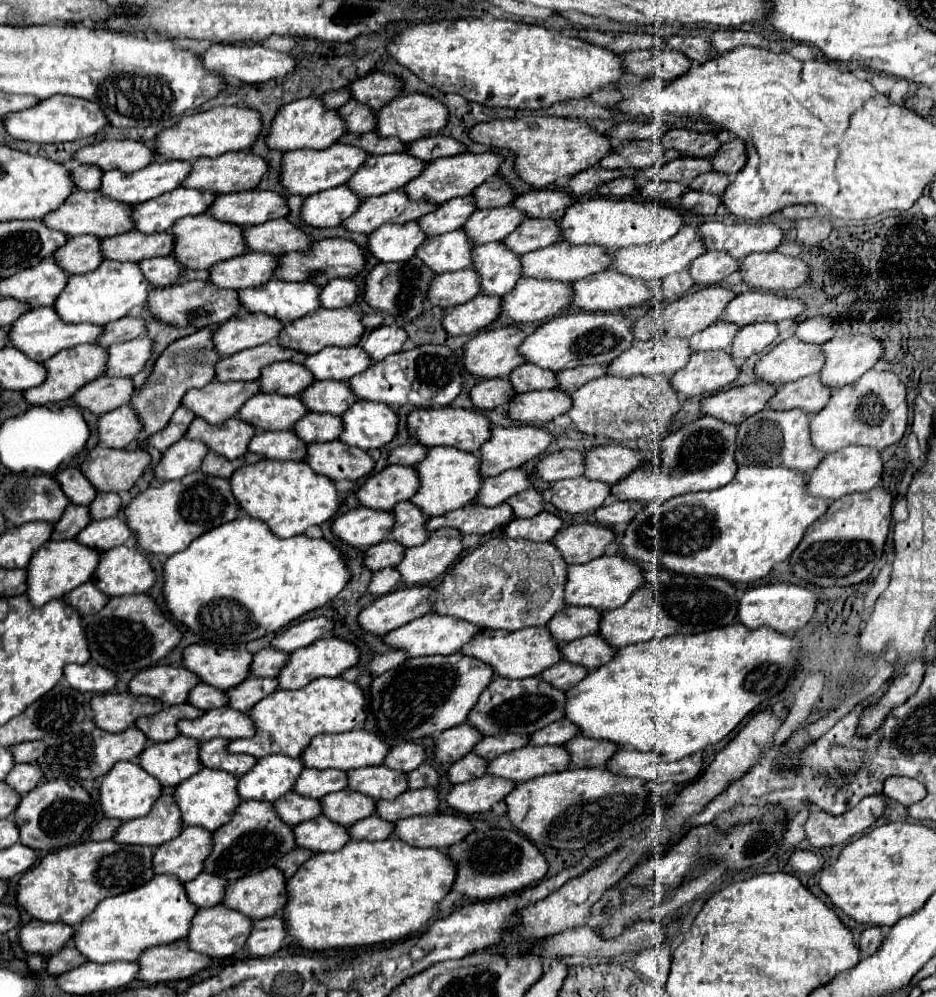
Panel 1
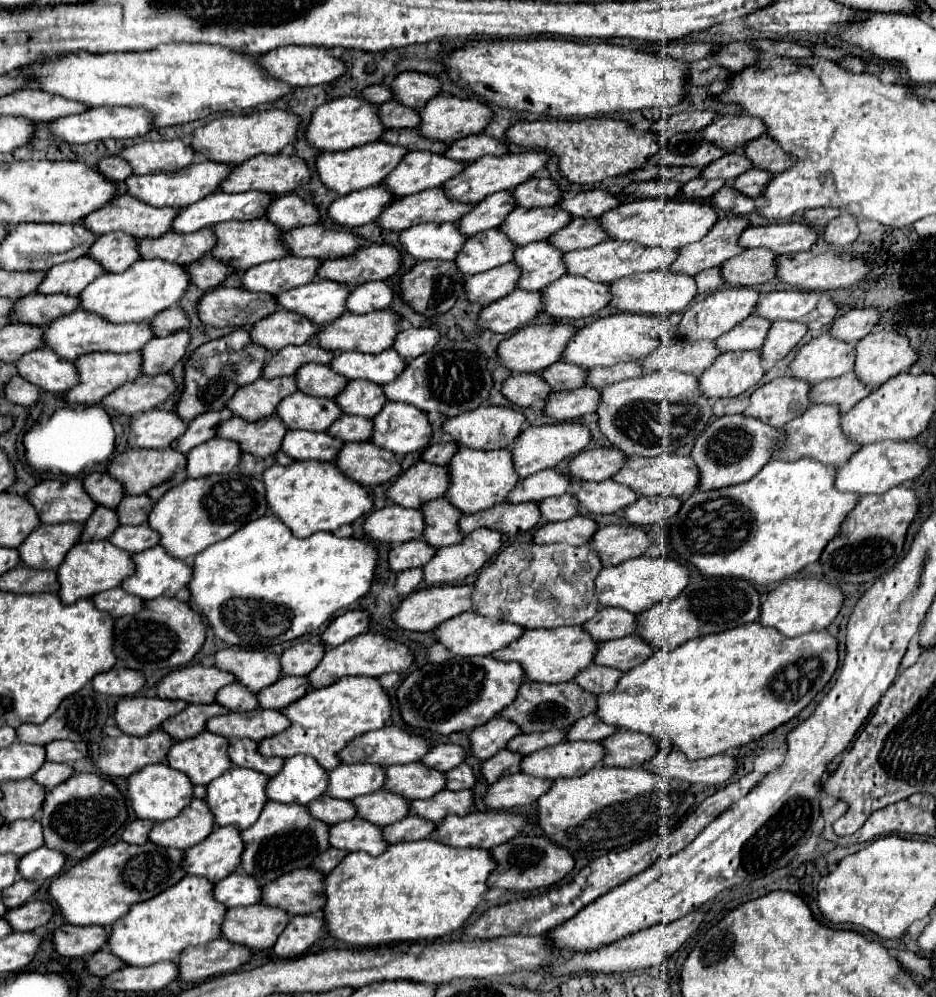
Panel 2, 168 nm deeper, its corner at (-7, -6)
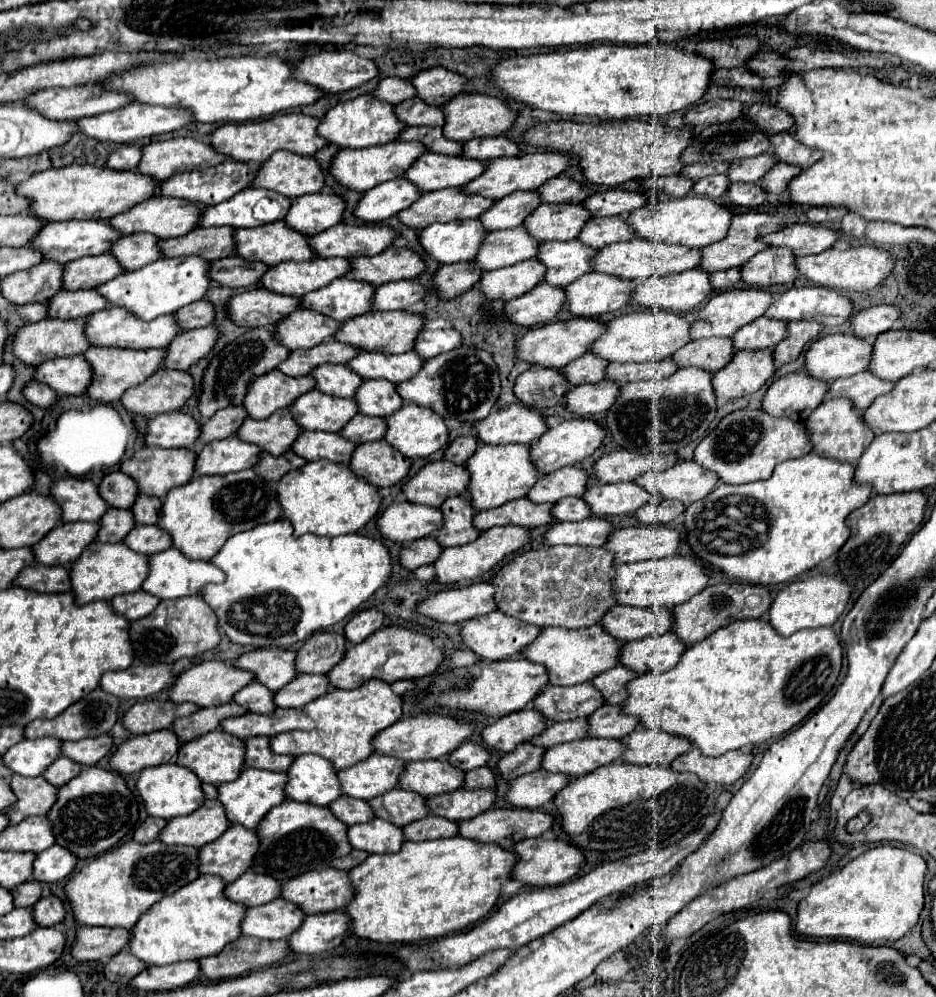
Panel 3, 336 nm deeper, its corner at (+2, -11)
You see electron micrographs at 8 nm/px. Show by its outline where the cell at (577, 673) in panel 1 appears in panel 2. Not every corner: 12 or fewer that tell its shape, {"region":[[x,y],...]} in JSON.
{"region":[[591,663],[575,677],[585,691],[613,691],[623,673]]}

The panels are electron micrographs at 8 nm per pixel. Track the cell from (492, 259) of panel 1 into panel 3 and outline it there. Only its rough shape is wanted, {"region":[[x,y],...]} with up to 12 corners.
{"region":[[578,240],[540,244],[542,284],[564,288],[590,272],[594,248]]}

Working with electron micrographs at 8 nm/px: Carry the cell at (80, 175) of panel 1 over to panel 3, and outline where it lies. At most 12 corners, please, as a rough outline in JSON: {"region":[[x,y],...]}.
{"region":[[120,146],[106,166],[118,172],[134,170],[138,146]]}

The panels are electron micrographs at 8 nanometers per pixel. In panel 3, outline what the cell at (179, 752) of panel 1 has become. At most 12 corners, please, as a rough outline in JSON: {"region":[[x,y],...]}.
{"region":[[214,730],[182,744],[176,764],[206,784],[232,782],[244,742]]}

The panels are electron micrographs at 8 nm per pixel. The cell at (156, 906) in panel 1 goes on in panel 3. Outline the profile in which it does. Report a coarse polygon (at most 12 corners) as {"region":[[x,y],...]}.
{"region":[[198,876],[140,916],[148,966],[198,960],[240,936],[244,906]]}

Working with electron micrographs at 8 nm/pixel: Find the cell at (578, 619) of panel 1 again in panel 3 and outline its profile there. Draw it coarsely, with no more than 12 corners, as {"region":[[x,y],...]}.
{"region":[[614,606],[600,620],[622,642],[670,630],[668,608]]}

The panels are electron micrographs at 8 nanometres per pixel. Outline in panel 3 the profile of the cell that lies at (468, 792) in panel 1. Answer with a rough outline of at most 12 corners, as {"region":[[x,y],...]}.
{"region":[[536,770],[510,782],[506,804],[540,808],[568,776]]}

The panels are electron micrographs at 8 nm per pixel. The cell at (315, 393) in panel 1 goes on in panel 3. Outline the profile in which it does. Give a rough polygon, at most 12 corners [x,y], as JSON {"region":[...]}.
{"region":[[364,380],[358,414],[382,418],[402,406],[396,384]]}

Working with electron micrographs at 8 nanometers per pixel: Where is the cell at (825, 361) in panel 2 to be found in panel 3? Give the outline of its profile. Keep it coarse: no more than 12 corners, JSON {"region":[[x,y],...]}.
{"region":[[826,334],[804,354],[808,376],[832,382],[868,366],[872,340]]}

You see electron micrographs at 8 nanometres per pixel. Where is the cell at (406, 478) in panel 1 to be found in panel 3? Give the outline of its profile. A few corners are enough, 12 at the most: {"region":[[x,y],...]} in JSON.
{"region":[[430,462],[404,486],[408,502],[444,502],[468,486],[468,472]]}

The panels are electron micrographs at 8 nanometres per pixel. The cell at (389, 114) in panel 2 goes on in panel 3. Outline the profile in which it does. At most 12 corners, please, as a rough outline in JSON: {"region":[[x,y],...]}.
{"region":[[420,98],[394,106],[404,126],[442,126],[438,106]]}

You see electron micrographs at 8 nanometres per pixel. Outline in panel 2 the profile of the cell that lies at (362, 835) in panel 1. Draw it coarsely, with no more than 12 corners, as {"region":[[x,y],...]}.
{"region":[[417,815],[387,825],[389,843],[427,839],[437,823]]}

